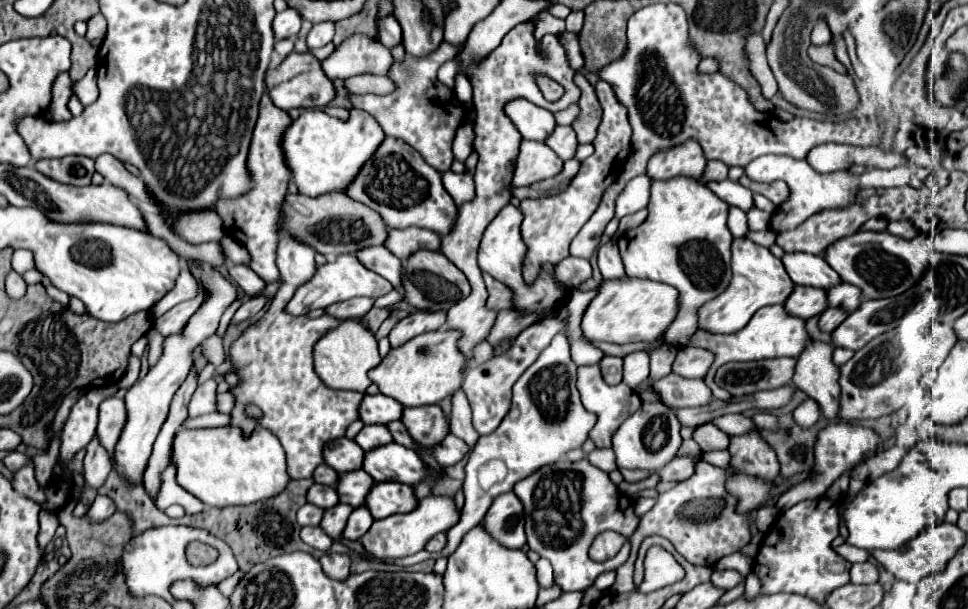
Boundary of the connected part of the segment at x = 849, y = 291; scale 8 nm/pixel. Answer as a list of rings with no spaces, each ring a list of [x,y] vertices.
[[[842,282],[836,288],[832,288],[832,292],[828,292],[828,306],[844,308],[850,314],[850,312],[854,312],[854,308],[860,306],[860,302],[862,302],[860,296],[862,296],[860,288]]]

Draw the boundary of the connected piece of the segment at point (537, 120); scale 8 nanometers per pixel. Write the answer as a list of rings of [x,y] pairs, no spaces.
[[[516,100],[516,102],[508,104],[506,112],[508,112],[510,120],[514,120],[522,138],[526,138],[526,140],[546,142],[546,138],[556,128],[554,114],[528,100]]]

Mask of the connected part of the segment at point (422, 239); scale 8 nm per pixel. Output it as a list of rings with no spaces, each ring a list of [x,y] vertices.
[[[404,228],[404,230],[388,230],[386,248],[396,254],[400,260],[406,260],[418,250],[440,250],[440,236],[432,230],[424,228]]]

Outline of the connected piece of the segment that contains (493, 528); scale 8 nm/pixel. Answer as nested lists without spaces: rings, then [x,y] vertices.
[[[514,492],[500,494],[488,508],[484,520],[484,530],[506,548],[522,548],[526,544],[524,536],[524,512],[520,500]]]

